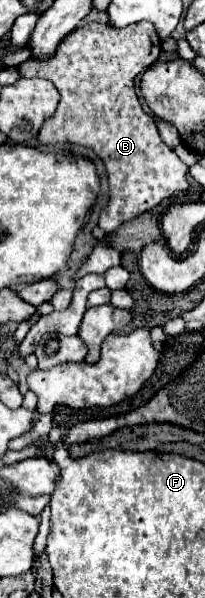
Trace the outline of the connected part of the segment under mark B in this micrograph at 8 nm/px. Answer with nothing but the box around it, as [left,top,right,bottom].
[19,21,189,233]

